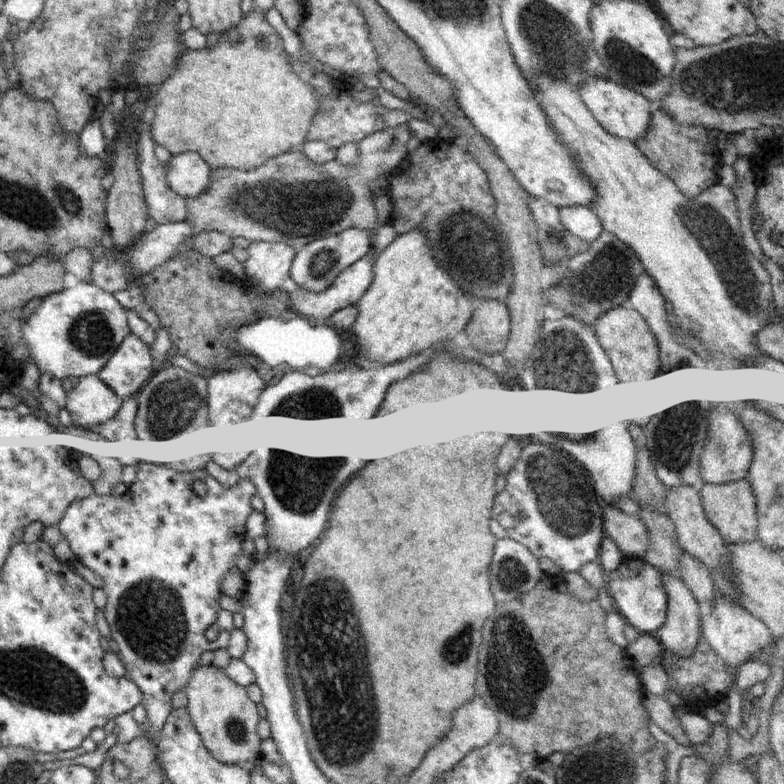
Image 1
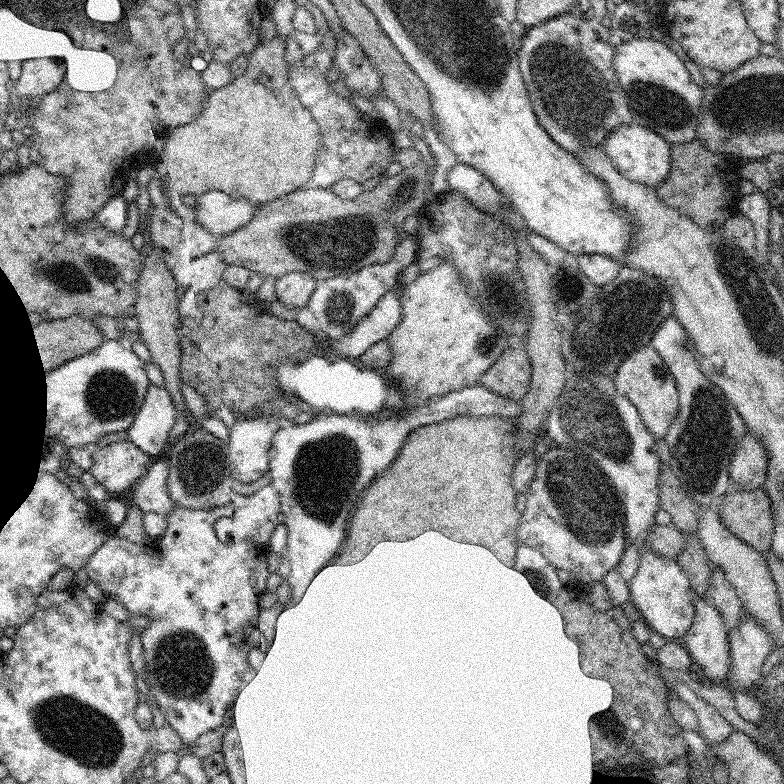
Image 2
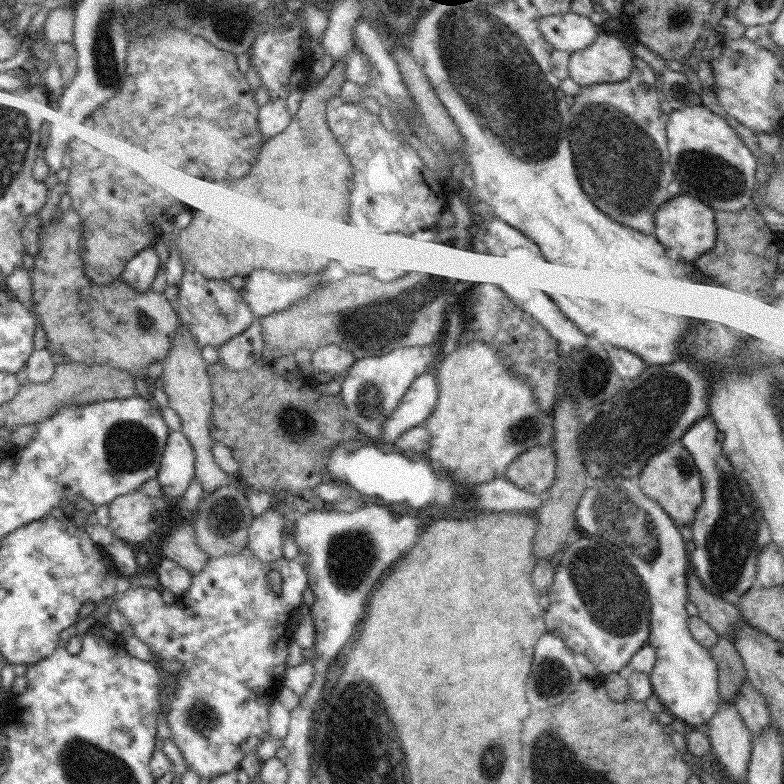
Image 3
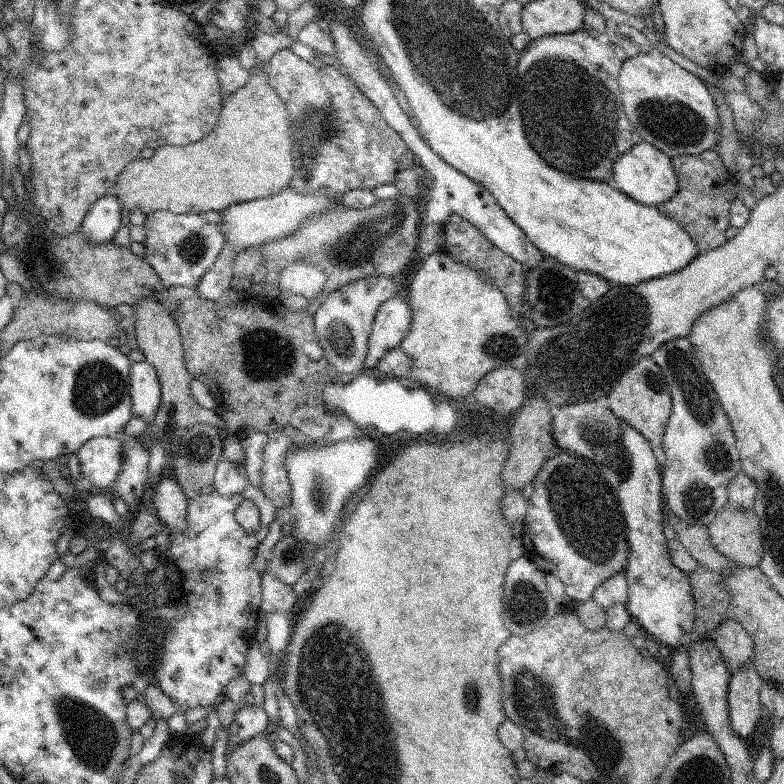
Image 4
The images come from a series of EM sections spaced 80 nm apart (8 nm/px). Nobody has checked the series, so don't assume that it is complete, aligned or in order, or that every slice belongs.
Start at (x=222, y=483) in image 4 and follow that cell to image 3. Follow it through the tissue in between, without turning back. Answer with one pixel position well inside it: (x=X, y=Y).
(x=267, y=533)

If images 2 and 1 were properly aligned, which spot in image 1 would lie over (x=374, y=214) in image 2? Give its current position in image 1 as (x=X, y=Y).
(x=354, y=174)

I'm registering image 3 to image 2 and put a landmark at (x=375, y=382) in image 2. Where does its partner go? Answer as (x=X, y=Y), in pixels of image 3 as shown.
(x=404, y=470)

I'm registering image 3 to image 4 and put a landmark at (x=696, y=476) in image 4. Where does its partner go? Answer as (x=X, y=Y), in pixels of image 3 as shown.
(x=721, y=558)

